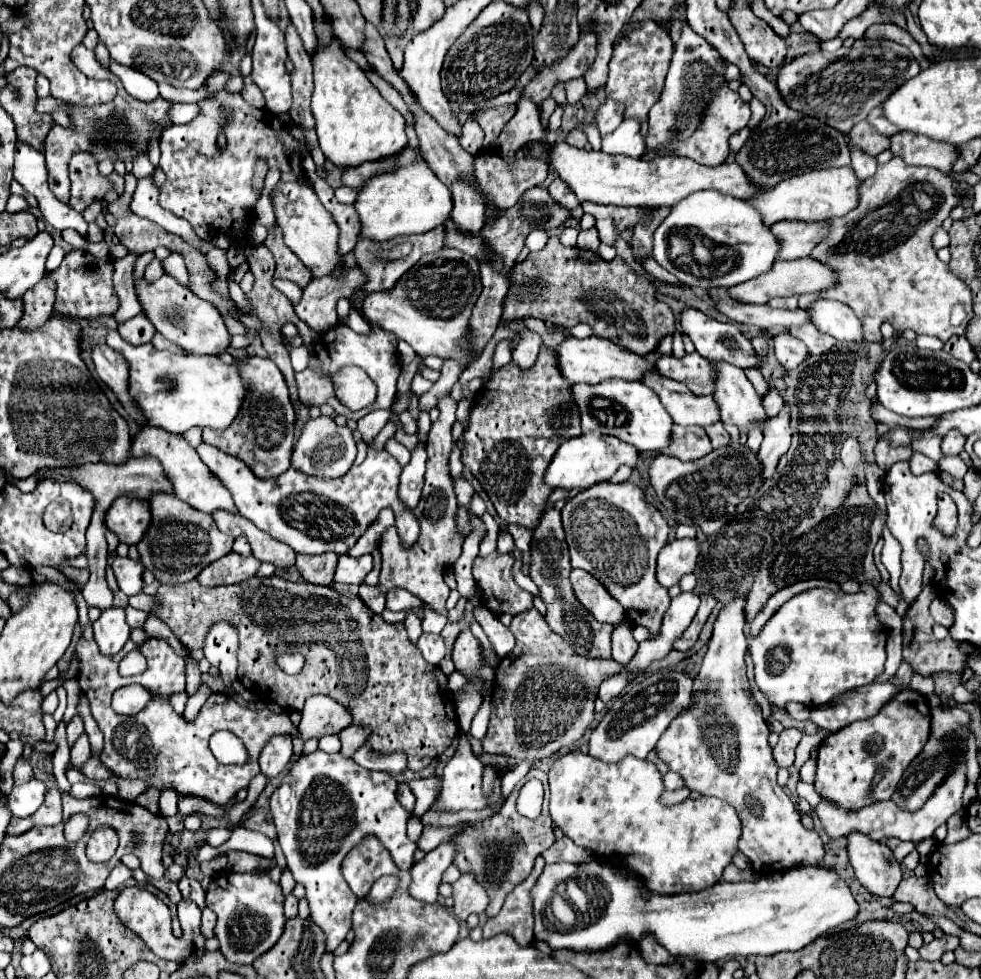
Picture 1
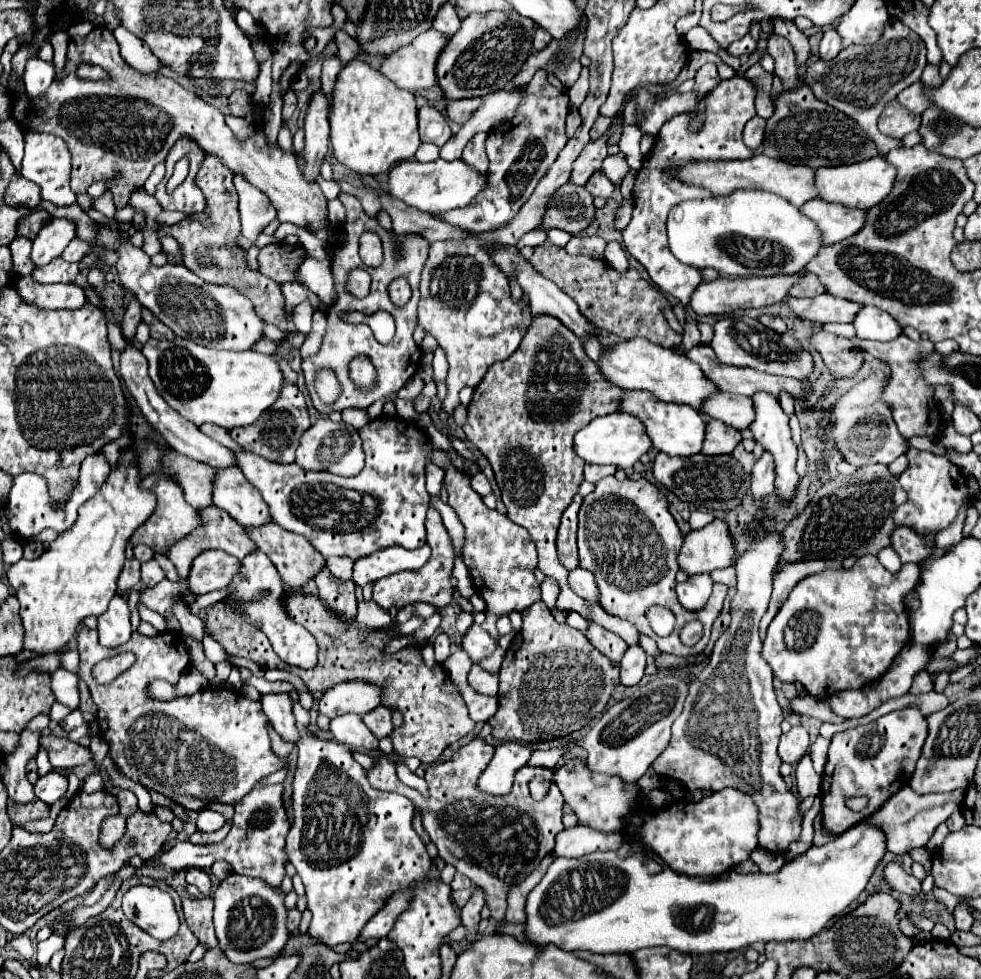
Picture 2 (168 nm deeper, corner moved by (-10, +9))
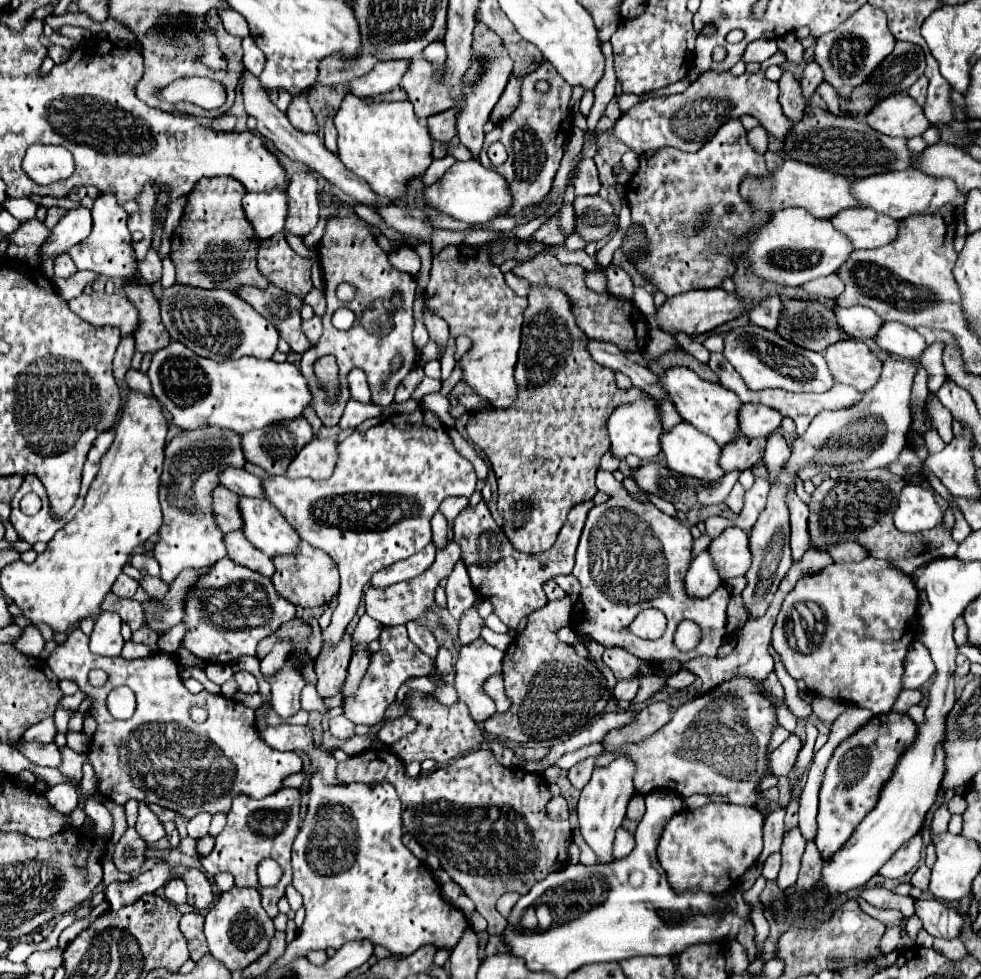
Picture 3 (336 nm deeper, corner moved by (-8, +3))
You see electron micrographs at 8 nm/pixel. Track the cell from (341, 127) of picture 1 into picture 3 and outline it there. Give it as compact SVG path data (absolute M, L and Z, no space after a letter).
M347 94L335 114L335 126L339 132L341 162L383 198L405 198L407 182L423 176L433 162L433 140L425 122L413 114L409 100L367 104L363 98Z

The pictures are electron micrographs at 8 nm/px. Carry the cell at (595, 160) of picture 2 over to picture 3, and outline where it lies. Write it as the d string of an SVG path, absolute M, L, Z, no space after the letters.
M763 70L755 74L745 72L741 76L733 76L731 72L703 72L683 94L649 98L635 104L617 120L615 136L637 154L643 154L647 150L659 150L665 146L673 146L683 152L697 152L727 120L751 114L761 122L767 134L785 142L787 134L791 132L791 122L789 118L785 118L777 96L777 82L767 80Z

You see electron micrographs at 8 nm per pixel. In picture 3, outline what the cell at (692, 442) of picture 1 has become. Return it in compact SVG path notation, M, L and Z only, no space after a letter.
M737 438L733 446L725 446L721 450L721 468L725 472L733 470L753 470L757 464L763 464L763 450L765 450L765 438L749 440L749 438Z

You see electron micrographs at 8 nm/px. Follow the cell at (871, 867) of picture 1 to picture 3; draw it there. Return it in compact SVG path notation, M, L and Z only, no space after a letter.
M937 898L915 900L915 914L923 920L923 928L935 938L955 938L961 934L965 924L965 914L947 906Z

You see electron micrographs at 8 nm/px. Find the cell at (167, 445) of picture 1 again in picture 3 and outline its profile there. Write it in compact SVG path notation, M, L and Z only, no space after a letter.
M241 496L243 532L247 540L269 558L299 552L299 534L277 508L261 498Z

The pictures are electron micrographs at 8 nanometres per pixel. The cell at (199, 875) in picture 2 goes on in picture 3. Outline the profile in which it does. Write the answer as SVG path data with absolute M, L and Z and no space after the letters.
M187 868L181 878L187 884L187 904L191 904L197 910L205 910L213 902L213 890L211 882L205 876L205 872L197 868Z

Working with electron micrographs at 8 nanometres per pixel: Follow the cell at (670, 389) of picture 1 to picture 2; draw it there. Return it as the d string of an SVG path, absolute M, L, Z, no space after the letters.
M713 392L699 408L699 414L705 418L717 418L731 428L743 430L753 420L751 398L735 396L729 392Z

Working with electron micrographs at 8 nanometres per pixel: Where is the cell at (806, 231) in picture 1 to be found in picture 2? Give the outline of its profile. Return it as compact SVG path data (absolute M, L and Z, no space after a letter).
M819 198L805 202L799 212L811 218L821 230L821 244L835 244L855 234L863 226L863 210L845 208L839 204L829 204Z

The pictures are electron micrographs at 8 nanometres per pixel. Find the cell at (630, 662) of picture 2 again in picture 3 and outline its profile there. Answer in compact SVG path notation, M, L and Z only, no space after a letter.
M631 678L629 682L617 682L615 686L615 698L617 700L633 700L639 688L639 678Z

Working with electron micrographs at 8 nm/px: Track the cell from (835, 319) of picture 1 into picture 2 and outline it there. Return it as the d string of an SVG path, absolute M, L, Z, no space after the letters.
M861 306L853 320L855 334L865 340L879 340L889 342L901 334L901 326L883 310L875 306Z

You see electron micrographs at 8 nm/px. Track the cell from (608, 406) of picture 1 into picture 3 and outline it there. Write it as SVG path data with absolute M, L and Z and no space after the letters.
M687 422L677 424L677 428L673 428L671 432L663 432L661 450L665 452L667 466L671 470L675 470L675 472L679 472L683 476L695 478L701 486L715 486L725 476L725 470L719 466L721 448L717 446L717 442L713 438L709 438L707 434L701 434L695 426L689 426Z

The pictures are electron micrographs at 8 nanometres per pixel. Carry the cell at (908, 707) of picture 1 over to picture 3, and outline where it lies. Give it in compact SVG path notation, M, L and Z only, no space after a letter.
M887 712L873 716L855 734L845 738L833 752L819 790L819 812L817 812L817 850L823 860L831 860L833 854L851 838L859 822L873 810L879 800L883 784L891 778L893 768L909 742L917 734L917 724L899 712Z

